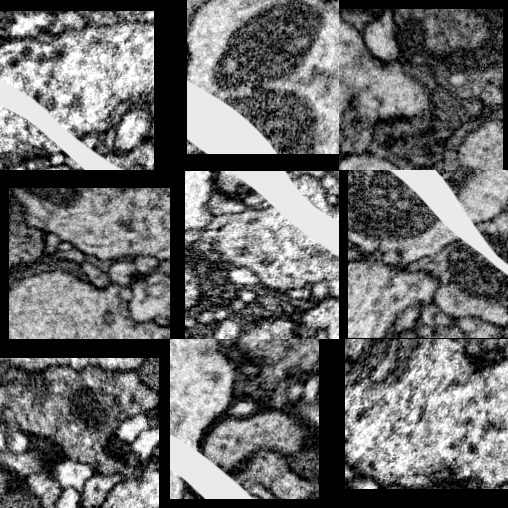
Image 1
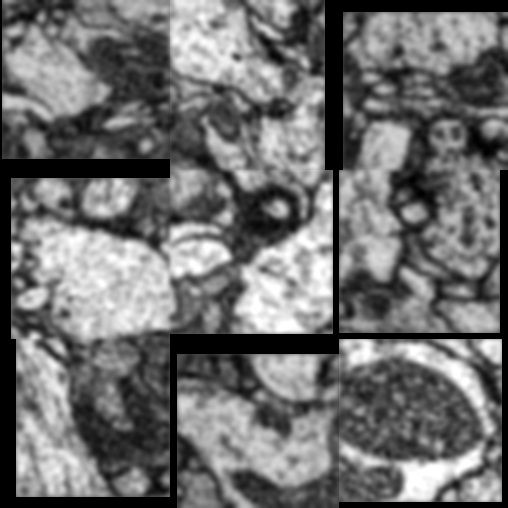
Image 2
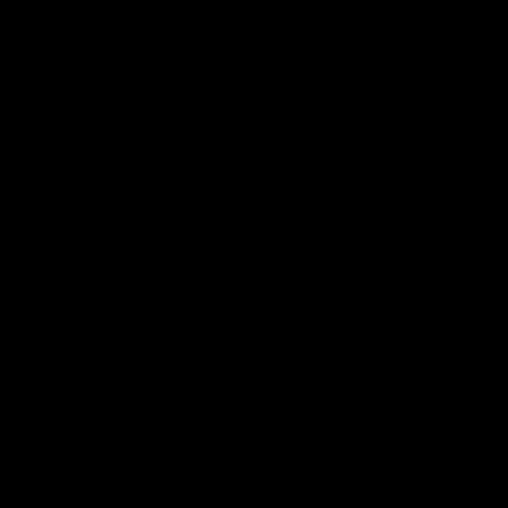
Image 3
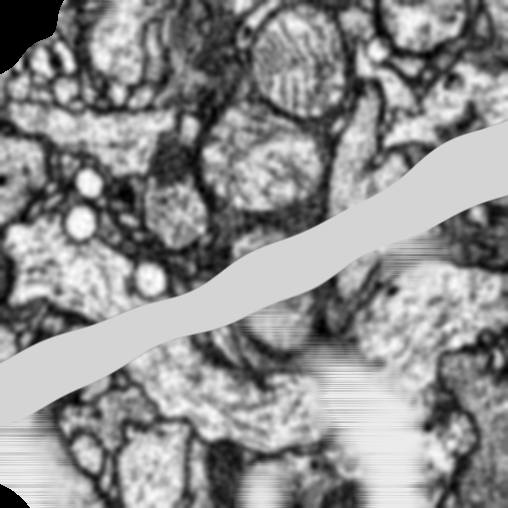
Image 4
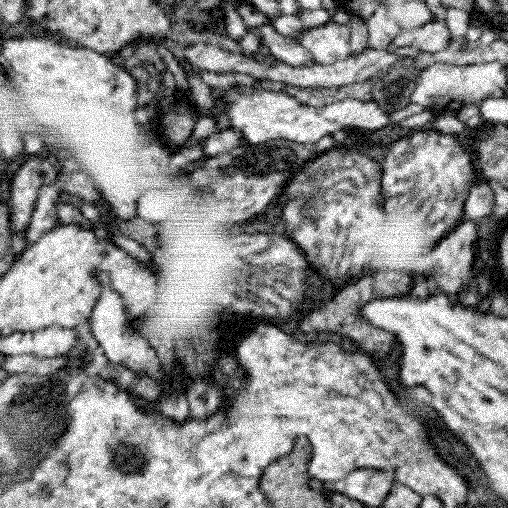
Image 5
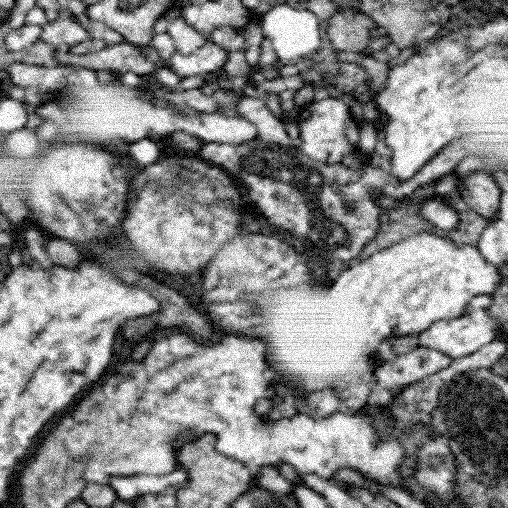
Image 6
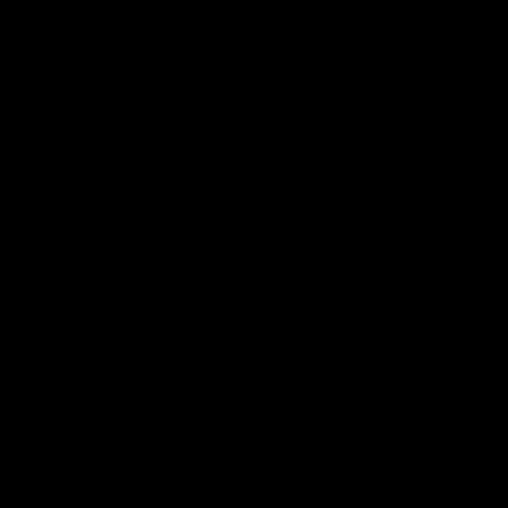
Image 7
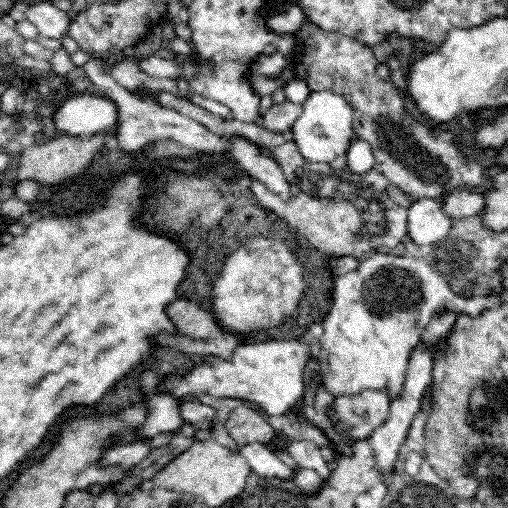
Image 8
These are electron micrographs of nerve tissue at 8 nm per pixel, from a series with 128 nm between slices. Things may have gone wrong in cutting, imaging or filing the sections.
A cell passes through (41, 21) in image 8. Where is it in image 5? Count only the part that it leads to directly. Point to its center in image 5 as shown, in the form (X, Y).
(434, 39)

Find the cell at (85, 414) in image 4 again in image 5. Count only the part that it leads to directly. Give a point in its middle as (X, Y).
(65, 213)

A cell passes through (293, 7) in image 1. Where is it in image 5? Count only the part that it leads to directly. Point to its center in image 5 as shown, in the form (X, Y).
(113, 464)

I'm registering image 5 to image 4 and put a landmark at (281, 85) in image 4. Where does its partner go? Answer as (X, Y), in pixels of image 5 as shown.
(396, 177)

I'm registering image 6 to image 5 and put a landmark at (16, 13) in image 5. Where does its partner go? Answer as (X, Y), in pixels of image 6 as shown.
(485, 17)

